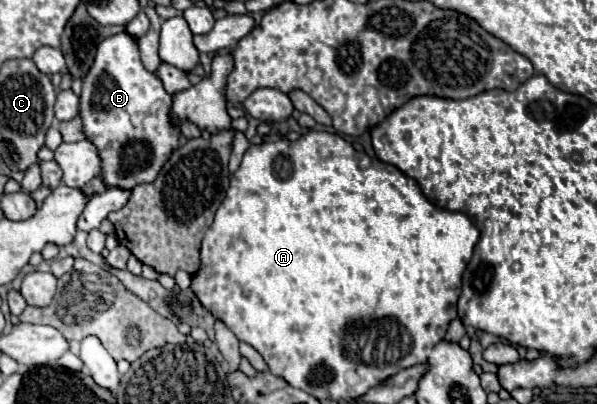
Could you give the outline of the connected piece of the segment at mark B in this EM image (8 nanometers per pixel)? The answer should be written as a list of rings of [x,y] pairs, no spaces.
[[[127,32],[113,34],[105,38],[97,46],[97,56],[93,62],[93,68],[89,70],[89,76],[83,80],[83,92],[81,92],[81,104],[79,114],[83,118],[83,132],[85,138],[89,138],[101,152],[101,166],[103,166],[103,180],[105,184],[111,184],[115,188],[131,190],[135,184],[155,180],[159,170],[163,168],[165,160],[171,156],[173,148],[179,142],[179,128],[171,124],[169,120],[169,106],[171,106],[171,94],[163,90],[163,84],[153,72],[147,72],[139,60],[139,48],[135,38],[131,38]]]

